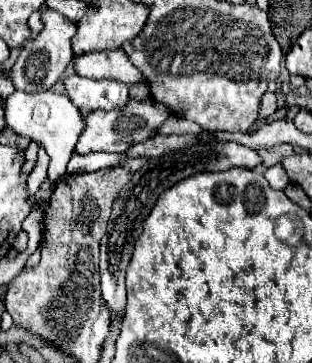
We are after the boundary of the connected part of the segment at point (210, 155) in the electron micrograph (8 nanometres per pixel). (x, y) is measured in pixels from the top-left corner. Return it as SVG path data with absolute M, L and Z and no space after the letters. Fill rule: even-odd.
M206 141L204 145L192 147L188 151L170 153L170 155L162 155L158 159L150 159L142 169L138 169L134 173L130 183L120 191L120 195L114 201L110 225L108 225L106 235L102 237L102 245L100 245L100 279L102 279L100 289L102 289L102 301L110 311L110 325L124 315L124 305L126 305L124 277L126 277L128 261L132 259L134 243L142 233L142 223L150 215L156 199L166 189L170 189L172 185L176 185L178 181L182 181L190 175L196 175L202 171L224 171L224 169L232 169L232 167L254 169L260 163L262 163L262 159L258 157L258 153L244 147L244 145L238 145L234 141L230 141L230 143Z

